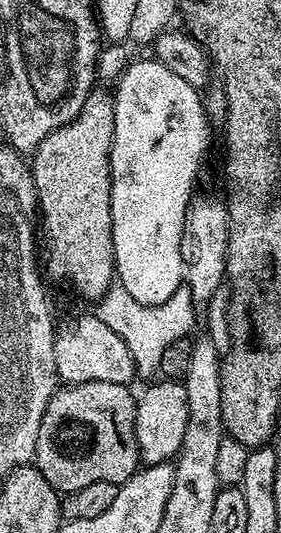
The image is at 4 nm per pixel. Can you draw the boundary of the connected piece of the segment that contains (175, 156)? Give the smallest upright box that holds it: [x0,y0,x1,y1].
[110,60,212,305]

